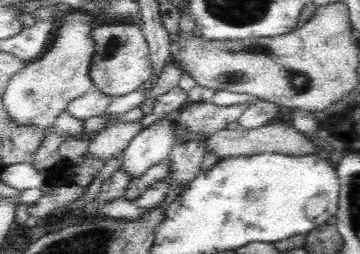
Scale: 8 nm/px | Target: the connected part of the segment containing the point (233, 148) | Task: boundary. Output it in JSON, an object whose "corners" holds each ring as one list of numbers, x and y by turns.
{"corners":[[275,123,265,125,259,128,245,129,239,126,237,129,219,130,217,134,207,138,207,152,215,153,220,158,238,157,239,155,261,154,264,152,272,152,287,155,307,155,317,154,317,145,309,140,307,135,299,132,292,126]]}

